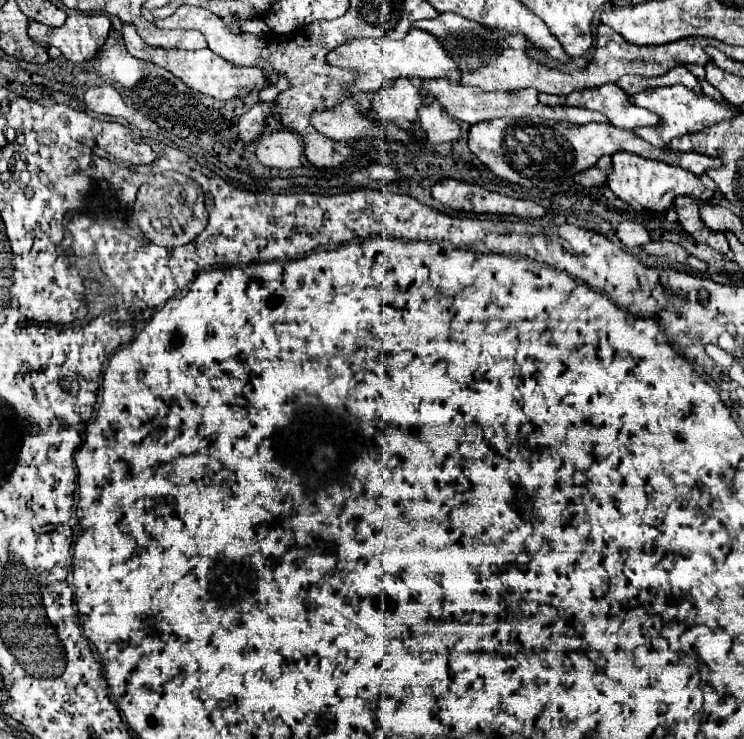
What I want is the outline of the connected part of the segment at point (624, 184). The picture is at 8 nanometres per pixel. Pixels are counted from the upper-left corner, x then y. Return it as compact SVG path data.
M614 153L612 155L612 171L608 175L606 185L612 189L614 195L618 195L622 201L626 201L636 213L666 213L672 209L674 199L678 195L696 195L698 199L706 201L710 199L714 191L714 183L706 177L696 177L694 173L688 173L682 167L676 165L664 165L662 161L650 161L644 157L638 157L634 153Z

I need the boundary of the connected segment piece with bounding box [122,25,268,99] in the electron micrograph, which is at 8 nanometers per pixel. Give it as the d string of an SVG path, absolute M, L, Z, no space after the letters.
M124 25L122 33L124 33L124 41L128 45L128 51L134 57L146 59L150 63L156 63L156 65L168 69L172 75L176 75L178 79L182 79L190 89L196 89L196 91L200 91L204 95L210 95L210 97L216 97L216 99L234 99L234 97L240 95L242 89L262 89L262 87L268 85L268 77L260 69L234 67L228 61L224 61L222 57L218 57L216 53L212 53L210 49L202 49L202 51L154 49L150 45L146 45L144 39L138 37L134 25Z

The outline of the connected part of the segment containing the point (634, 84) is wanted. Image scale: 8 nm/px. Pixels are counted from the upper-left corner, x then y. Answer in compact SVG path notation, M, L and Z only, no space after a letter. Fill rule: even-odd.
M622 77L620 81L616 81L616 85L620 85L626 93L640 93L644 89L654 89L654 87L660 87L662 85L662 77L654 77L654 79L646 79L646 77Z

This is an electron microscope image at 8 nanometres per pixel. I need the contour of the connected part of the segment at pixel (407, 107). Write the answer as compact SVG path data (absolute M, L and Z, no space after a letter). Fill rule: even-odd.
M396 79L394 85L380 89L372 99L372 109L366 117L386 121L416 121L420 107L424 107L424 95L418 85L408 79Z

